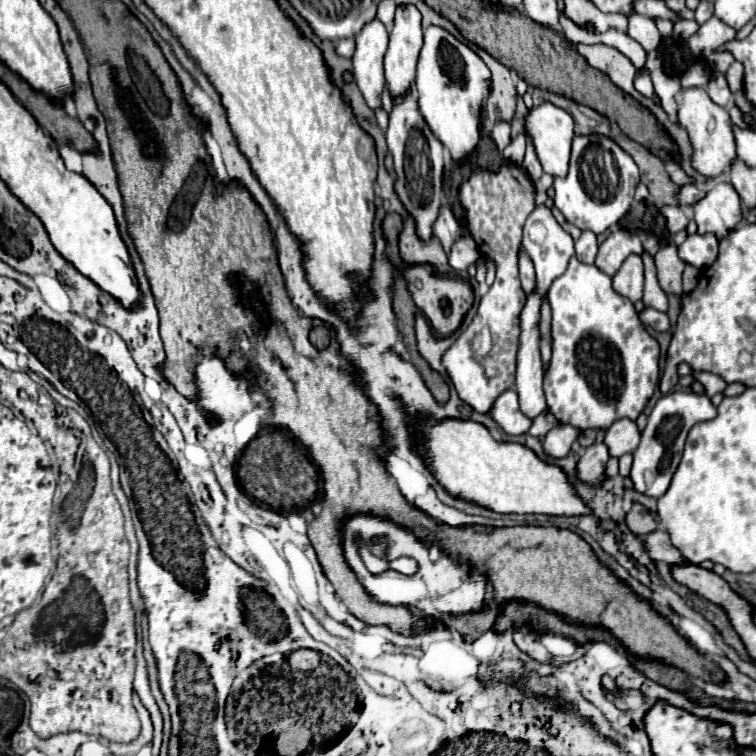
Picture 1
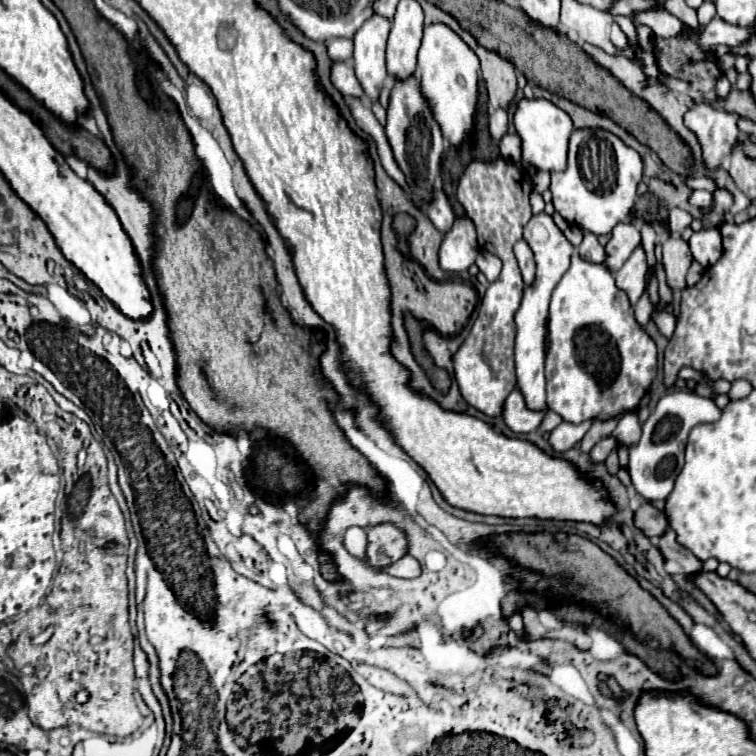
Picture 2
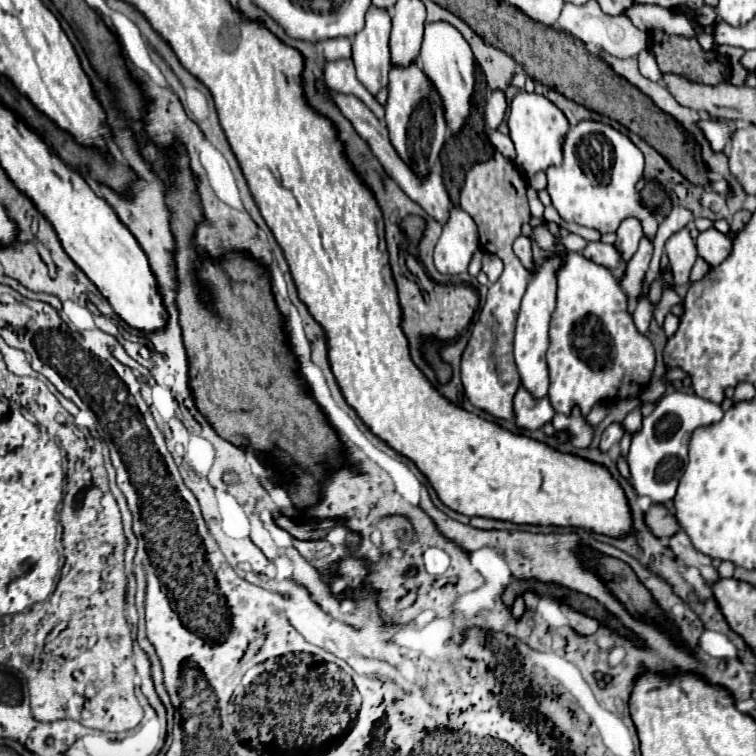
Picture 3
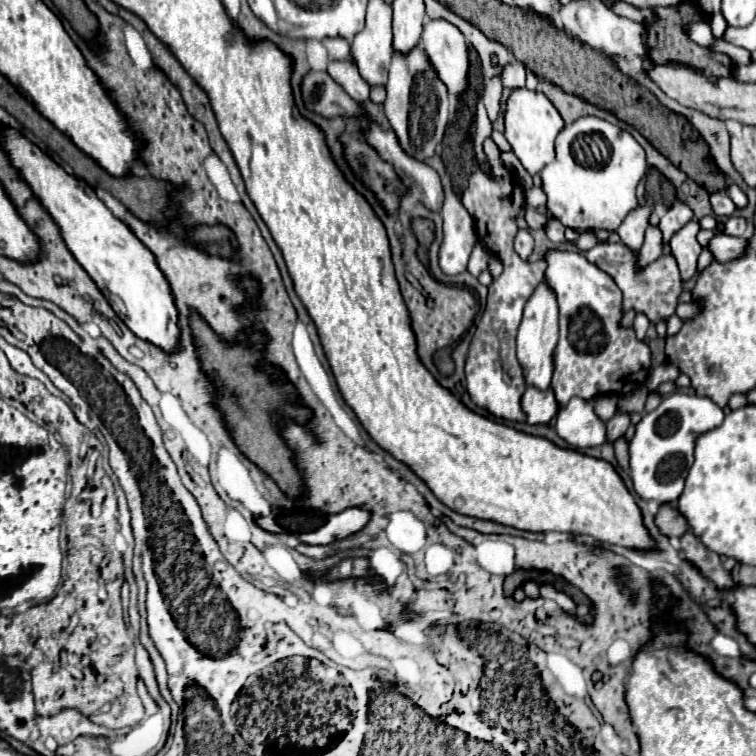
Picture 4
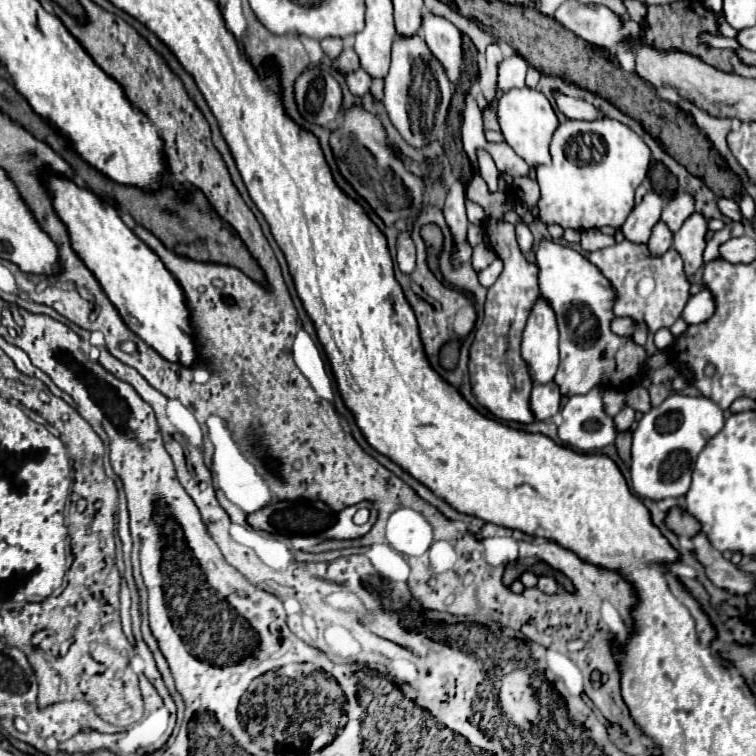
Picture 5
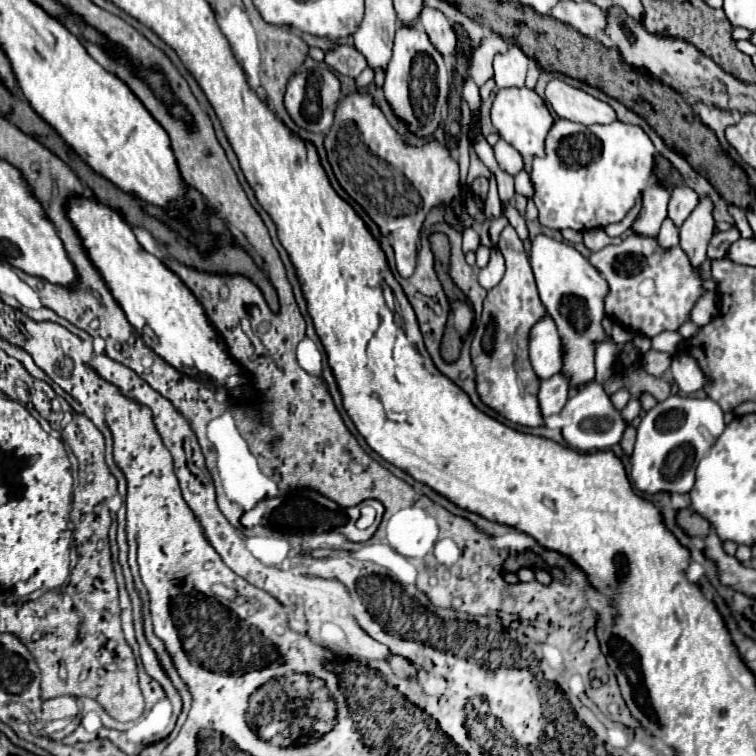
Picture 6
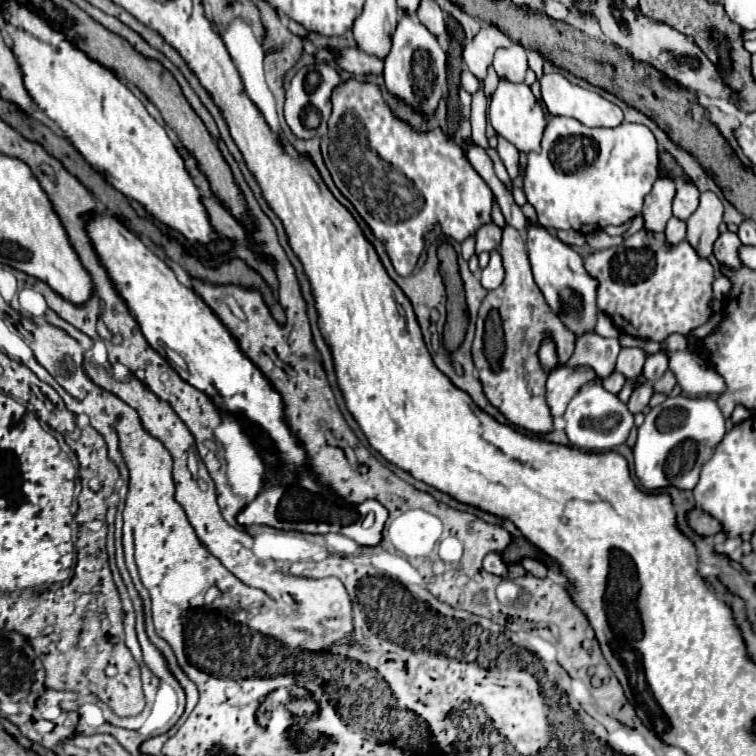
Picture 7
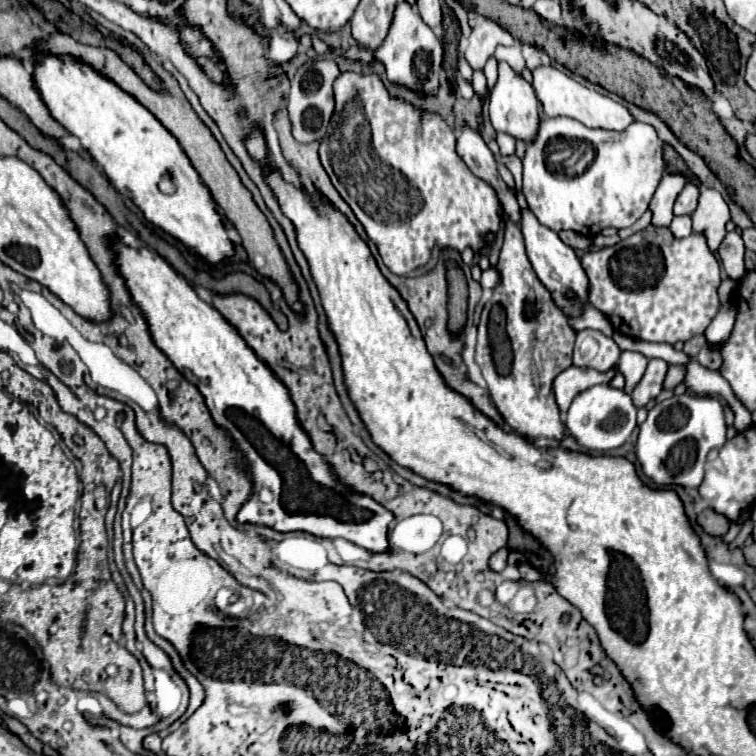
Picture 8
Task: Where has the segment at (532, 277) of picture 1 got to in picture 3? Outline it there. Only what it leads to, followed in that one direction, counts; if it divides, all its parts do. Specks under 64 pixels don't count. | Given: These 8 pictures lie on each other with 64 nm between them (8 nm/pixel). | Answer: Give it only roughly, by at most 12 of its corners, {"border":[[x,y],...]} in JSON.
{"border":[[526,236],[514,242],[514,254],[526,270],[534,268],[532,242]]}

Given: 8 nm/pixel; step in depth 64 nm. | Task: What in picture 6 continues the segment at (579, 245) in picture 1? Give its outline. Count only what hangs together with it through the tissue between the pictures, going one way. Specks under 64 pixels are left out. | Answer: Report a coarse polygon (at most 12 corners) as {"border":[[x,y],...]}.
{"border":[[632,234],[588,260],[610,320],[678,330],[704,294],[678,246]]}

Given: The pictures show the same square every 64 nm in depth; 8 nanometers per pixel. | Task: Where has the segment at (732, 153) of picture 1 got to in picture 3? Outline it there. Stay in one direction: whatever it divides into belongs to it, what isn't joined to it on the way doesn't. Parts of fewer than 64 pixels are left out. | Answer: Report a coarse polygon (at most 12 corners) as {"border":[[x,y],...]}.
{"border":[[708,114],[696,122],[712,152],[722,152],[736,130],[732,120]]}

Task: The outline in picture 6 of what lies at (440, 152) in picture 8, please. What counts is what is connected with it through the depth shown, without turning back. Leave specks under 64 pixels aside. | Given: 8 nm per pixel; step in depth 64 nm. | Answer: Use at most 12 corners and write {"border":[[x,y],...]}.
{"border":[[368,94],[340,100],[324,146],[340,186],[390,234],[400,276],[444,204],[472,226],[458,162],[408,146]]}

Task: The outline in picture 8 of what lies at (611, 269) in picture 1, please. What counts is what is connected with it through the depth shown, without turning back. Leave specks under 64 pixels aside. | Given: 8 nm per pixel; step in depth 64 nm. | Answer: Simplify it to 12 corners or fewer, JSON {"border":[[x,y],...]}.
{"border":[[664,174],[652,200],[652,224],[668,226],[672,206],[688,180]]}

